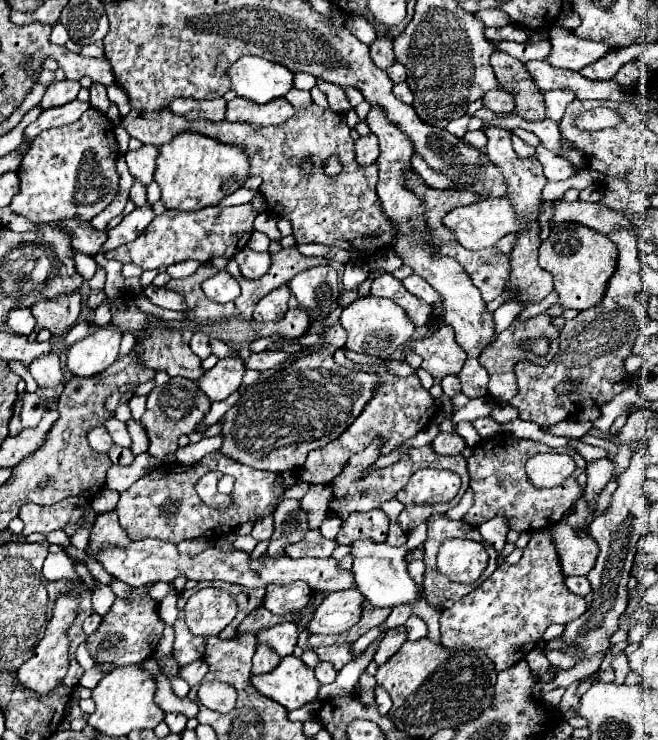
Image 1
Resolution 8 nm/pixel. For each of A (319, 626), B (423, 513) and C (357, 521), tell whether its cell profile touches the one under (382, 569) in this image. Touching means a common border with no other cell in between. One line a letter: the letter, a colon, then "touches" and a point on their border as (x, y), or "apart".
A: touches (361, 592)
B: touches (417, 525)
C: touches (368, 539)

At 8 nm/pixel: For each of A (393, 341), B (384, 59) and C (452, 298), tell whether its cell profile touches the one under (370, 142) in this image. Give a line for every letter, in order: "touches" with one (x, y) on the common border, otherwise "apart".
A: apart
B: apart
C: touches (378, 145)

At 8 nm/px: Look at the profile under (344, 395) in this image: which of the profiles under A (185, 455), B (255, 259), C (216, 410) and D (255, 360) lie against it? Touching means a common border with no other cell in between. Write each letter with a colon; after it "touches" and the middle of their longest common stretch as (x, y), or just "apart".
A: touches (222, 442)
B: apart
C: touches (231, 406)
D: touches (292, 362)

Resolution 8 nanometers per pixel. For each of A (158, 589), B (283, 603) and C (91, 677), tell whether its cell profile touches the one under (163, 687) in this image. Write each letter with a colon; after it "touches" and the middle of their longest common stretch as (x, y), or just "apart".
A: apart
B: apart
C: apart

